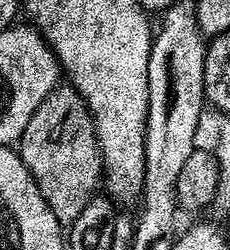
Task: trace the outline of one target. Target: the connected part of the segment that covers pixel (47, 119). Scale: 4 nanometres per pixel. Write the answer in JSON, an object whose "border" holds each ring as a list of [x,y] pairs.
{"border":[[[59,83],[58,87],[50,91],[48,98],[40,102],[36,114],[32,114],[32,118],[28,118],[28,126],[24,126],[22,139],[18,141],[16,151],[32,174],[44,202],[48,202],[48,210],[56,214],[59,224],[63,226],[69,226],[76,218],[80,218],[84,206],[92,202],[103,183],[102,151],[98,145],[94,119],[91,118],[82,95],[69,83]]]}

